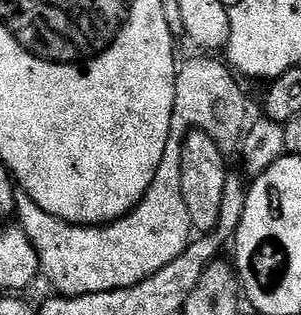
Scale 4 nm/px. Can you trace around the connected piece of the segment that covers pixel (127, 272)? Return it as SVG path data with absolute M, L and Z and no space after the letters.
M201 57L205 58L193 58L190 62L180 63L167 148L155 172L155 180L151 180L151 188L147 188L143 200L130 214L105 226L73 226L70 222L43 212L43 208L39 208L31 196L23 193L16 195L16 225L21 227L27 240L31 240L39 256L41 274L57 289L54 291L58 295L75 298L134 286L167 268L171 260L178 258L188 248L191 227L187 204L183 204L181 179L177 176L165 178L165 173L172 166L174 169L185 135L191 130L207 132L207 136L219 144L222 152L236 151L245 136L245 113L249 110L245 94L237 83L238 75L224 61L216 62L213 59L216 57Z

